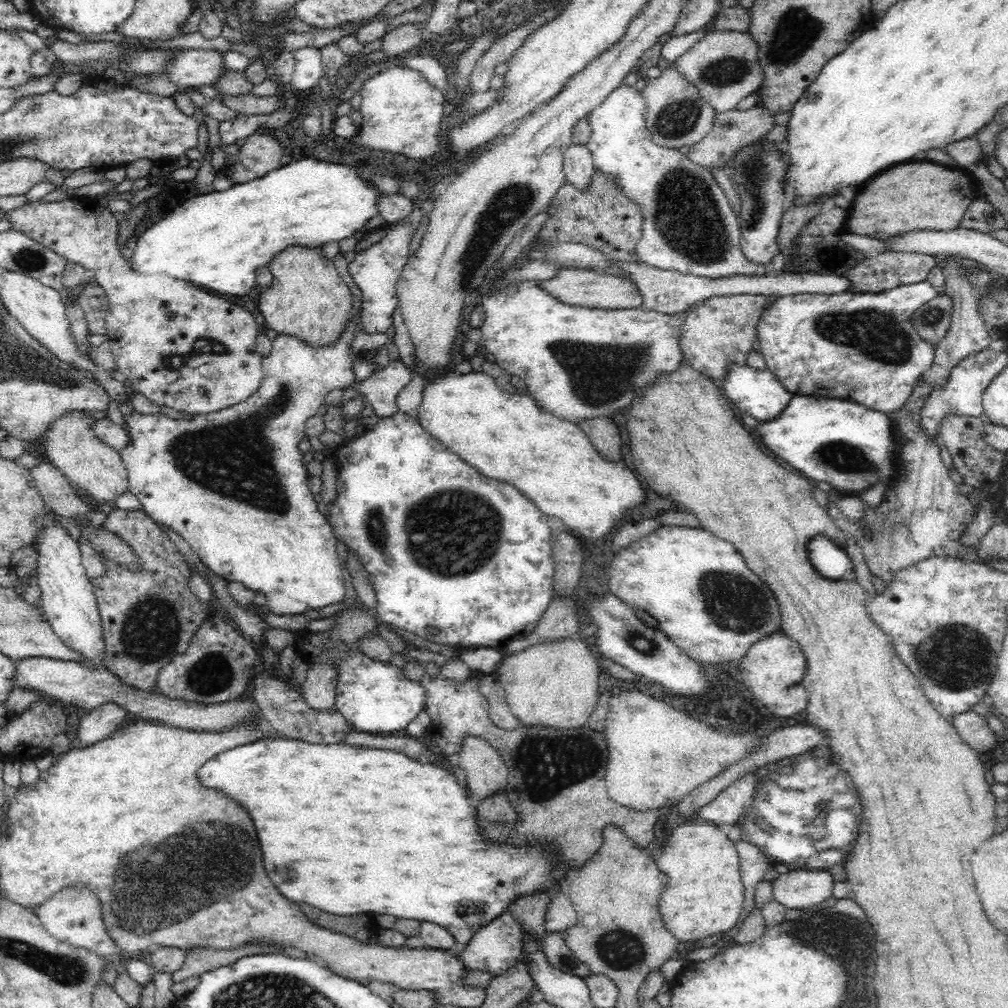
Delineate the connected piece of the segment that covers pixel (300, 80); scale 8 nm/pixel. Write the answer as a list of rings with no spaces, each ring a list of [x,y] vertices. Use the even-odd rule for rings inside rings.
[[[302,47],[294,50],[295,68],[290,84],[292,89],[306,91],[318,84],[323,76],[320,49]]]

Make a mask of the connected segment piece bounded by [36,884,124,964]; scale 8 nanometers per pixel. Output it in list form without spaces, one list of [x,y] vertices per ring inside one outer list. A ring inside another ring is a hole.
[[[68,886],[56,892],[36,910],[37,917],[45,931],[54,938],[71,945],[94,951],[117,964],[124,960],[121,952],[114,946],[104,930],[104,920],[100,916],[98,901],[85,886]]]

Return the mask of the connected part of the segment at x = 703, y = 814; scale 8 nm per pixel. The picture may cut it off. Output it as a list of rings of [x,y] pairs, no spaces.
[[[752,774],[744,775],[740,780],[728,786],[701,808],[696,816],[702,821],[710,821],[718,826],[735,824],[748,809],[753,799],[756,778]]]

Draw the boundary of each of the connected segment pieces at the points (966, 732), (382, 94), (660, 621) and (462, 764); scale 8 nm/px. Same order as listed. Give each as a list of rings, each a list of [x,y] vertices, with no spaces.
[[[964,712],[954,715],[952,724],[961,739],[985,759],[988,758],[992,748],[997,746],[996,735],[986,724],[984,716]]]
[[[410,67],[380,71],[378,76],[365,82],[360,93],[364,119],[360,144],[368,144],[371,150],[400,152],[408,158],[422,160],[438,152],[440,144],[436,132],[444,116],[444,97],[418,71],[410,70]]]
[[[662,525],[655,531],[644,536],[644,538],[638,540],[638,542],[634,542],[634,544],[630,544],[626,548],[619,550],[619,555],[616,555],[614,561],[610,564],[610,584],[608,584],[608,588],[616,599],[622,600],[627,606],[634,609],[635,616],[639,620],[642,620],[642,623],[650,626],[655,631],[662,632],[663,635],[666,635],[674,644],[677,644],[692,660],[718,665],[731,660],[740,662],[742,656],[748,652],[752,644],[758,642],[758,640],[762,640],[762,638],[766,638],[766,636],[782,631],[782,615],[780,608],[776,606],[776,598],[772,598],[770,590],[758,580],[758,576],[754,572],[748,570],[744,559],[742,559],[742,556],[736,550],[733,544],[728,544],[724,540],[718,540],[717,536],[712,536],[712,533],[704,530],[704,528]]]
[[[466,736],[455,764],[466,774],[468,792],[478,801],[486,800],[506,788],[508,767],[499,753],[485,740]]]

